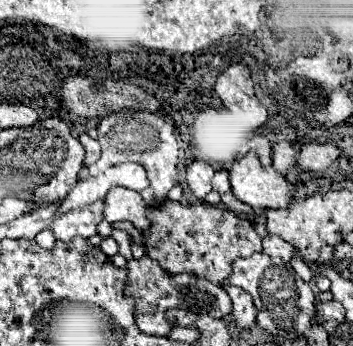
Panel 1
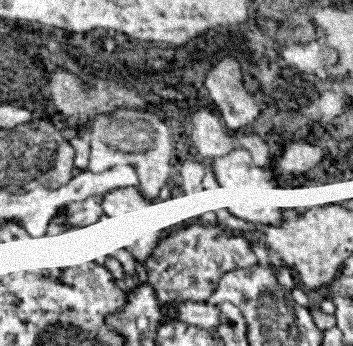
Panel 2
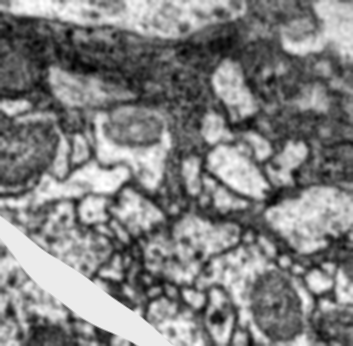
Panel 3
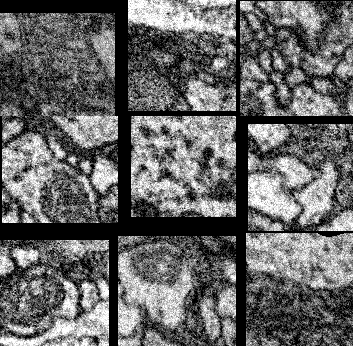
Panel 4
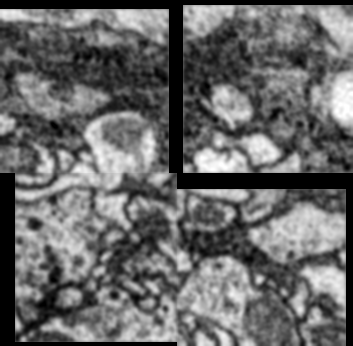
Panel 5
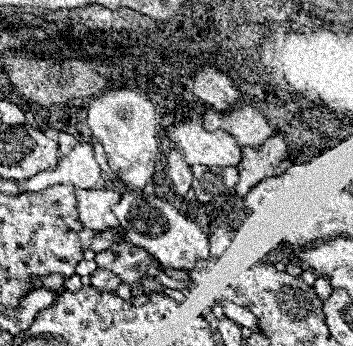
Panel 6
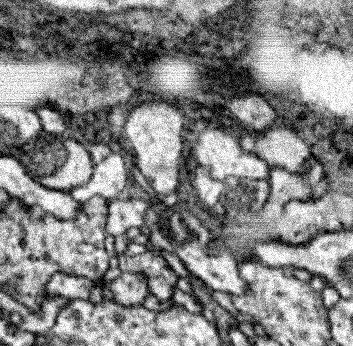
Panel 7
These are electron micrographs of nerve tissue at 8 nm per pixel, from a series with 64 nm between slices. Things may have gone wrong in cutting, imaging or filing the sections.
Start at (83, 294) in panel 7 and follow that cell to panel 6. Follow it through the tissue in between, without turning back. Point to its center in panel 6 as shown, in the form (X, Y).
(56, 284)

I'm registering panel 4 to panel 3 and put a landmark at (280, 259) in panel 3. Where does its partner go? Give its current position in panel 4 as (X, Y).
(68, 152)

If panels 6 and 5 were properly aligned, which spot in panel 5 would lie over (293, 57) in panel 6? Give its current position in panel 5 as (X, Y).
(312, 87)

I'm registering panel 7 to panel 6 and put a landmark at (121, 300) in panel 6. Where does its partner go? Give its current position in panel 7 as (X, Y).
(145, 308)

